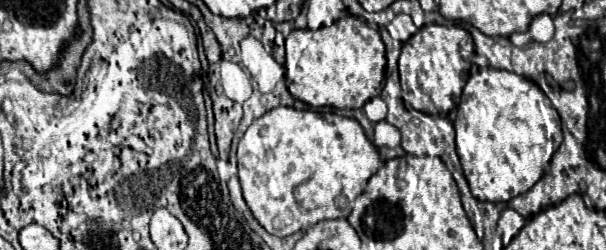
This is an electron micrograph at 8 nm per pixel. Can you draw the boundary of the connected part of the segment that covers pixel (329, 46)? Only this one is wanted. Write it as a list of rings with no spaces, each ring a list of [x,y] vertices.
[[[344,16],[320,30],[292,30],[286,38],[286,86],[292,98],[314,108],[362,108],[384,88],[384,42],[362,18]]]

